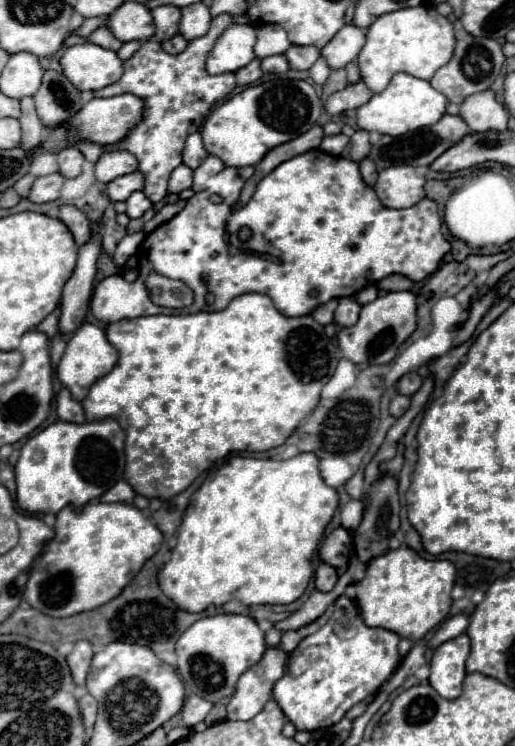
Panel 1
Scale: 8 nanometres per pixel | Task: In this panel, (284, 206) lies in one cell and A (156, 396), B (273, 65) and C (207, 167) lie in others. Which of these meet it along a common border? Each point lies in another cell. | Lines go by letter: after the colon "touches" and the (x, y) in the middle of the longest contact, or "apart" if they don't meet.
A: touches (215, 310)
B: apart
C: touches (219, 172)

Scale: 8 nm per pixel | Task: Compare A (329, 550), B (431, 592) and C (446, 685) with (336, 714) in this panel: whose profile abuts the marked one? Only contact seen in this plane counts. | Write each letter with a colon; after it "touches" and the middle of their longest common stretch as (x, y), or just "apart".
A: apart
B: touches (374, 626)
C: apart

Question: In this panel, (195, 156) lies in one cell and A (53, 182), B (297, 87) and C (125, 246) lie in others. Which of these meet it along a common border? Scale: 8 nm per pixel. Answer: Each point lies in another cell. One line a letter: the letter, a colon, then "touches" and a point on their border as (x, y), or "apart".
A: apart
B: touches (203, 143)
C: apart

